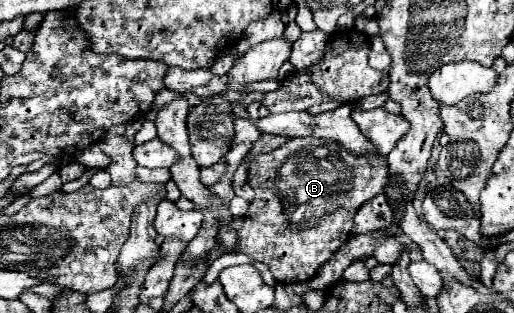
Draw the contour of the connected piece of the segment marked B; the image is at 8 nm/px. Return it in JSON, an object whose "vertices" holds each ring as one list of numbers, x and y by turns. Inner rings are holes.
{"vertices":[[291,138,287,144,279,146,269,154,261,154,253,160,249,168,249,184,255,190,255,200,251,202,243,226,239,228,241,252,265,262,277,282,307,282,315,272,347,242,351,236,353,216,357,208,383,192,387,182,389,167,387,160,378,155,355,157,339,144,321,138]]}

